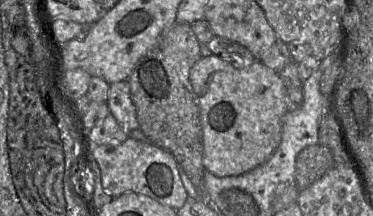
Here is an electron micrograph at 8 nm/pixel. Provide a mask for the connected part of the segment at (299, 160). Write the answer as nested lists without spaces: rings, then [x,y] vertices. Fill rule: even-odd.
[[[314,144],[304,148],[296,158],[295,180],[303,190],[320,179],[336,165],[328,147]]]

